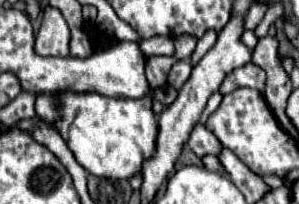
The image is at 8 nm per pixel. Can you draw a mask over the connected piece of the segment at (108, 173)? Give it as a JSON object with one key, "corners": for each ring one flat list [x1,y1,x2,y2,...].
{"corners":[[63,93,61,97,63,109,55,109,55,99,49,95,37,95,35,111,45,123,55,123,59,135,67,141,69,149,73,151,79,165,87,169,87,173,97,177,117,177,117,179,131,179,141,173,143,161,153,157,153,145,157,143,157,117,153,113,151,97,143,99,115,99,115,97,101,97,99,93]]}

